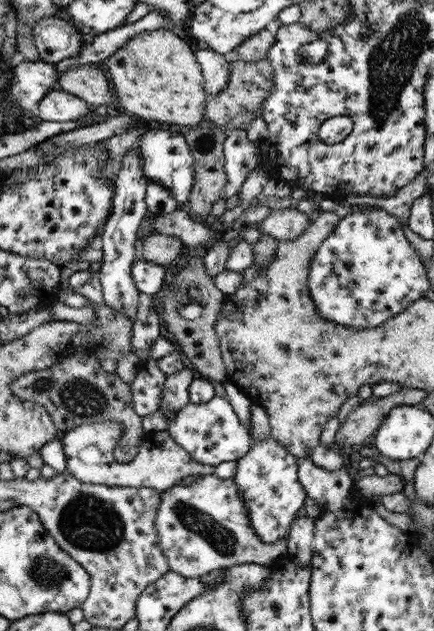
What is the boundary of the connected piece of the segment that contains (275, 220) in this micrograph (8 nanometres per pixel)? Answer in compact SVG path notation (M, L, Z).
M296 208L271 209L271 213L258 223L265 235L281 242L299 238L309 227L309 216Z

